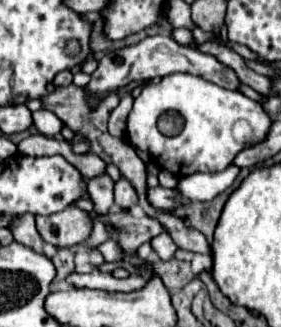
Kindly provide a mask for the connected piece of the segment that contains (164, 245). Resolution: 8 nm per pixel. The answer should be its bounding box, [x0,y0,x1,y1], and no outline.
[151,232,177,260]

